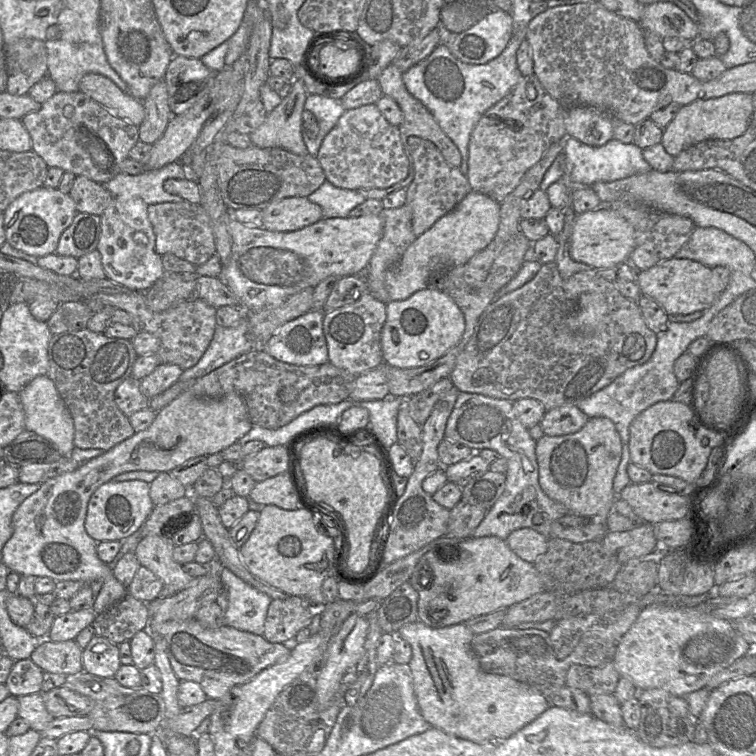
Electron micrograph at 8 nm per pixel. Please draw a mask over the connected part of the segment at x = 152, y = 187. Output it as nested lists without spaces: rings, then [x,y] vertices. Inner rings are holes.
[[[173,162],[157,170],[145,170],[139,175],[119,173],[106,182],[104,187],[114,198],[141,198],[148,205],[185,201],[182,197],[164,190],[164,182],[170,178],[193,179],[185,166],[180,162]]]

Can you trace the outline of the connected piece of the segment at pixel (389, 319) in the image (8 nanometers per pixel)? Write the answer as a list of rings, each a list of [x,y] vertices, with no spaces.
[[[434,287],[419,290],[405,300],[390,301],[381,332],[384,362],[402,369],[428,365],[455,347],[461,341],[464,330],[465,319],[459,306]]]

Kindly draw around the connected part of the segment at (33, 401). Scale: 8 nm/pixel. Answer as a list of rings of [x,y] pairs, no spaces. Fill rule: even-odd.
[[[47,375],[37,376],[19,392],[19,397],[25,413],[26,430],[52,441],[63,456],[71,456],[74,448],[74,422],[54,382]]]

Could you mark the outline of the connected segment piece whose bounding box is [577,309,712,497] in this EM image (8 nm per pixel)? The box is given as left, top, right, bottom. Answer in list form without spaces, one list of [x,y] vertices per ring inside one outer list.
[[[704,311],[702,317],[692,322],[666,322],[667,330],[658,332],[656,348],[650,359],[639,366],[627,369],[611,384],[582,400],[577,407],[589,418],[606,417],[610,419],[620,435],[622,442],[622,458],[613,480],[613,490],[619,497],[622,490],[631,484],[627,467],[631,462],[629,453],[629,427],[634,418],[648,407],[660,401],[671,400],[679,381],[674,374],[674,363],[678,357],[686,353],[689,345],[700,337],[705,337],[711,323],[710,312]]]

